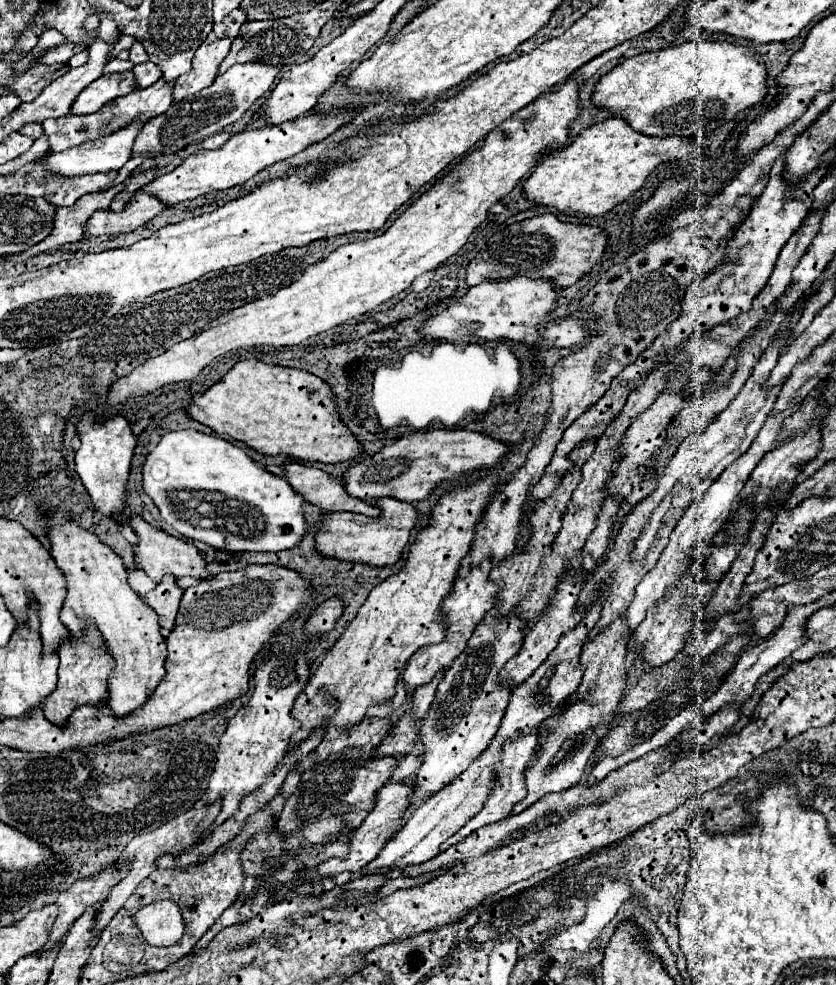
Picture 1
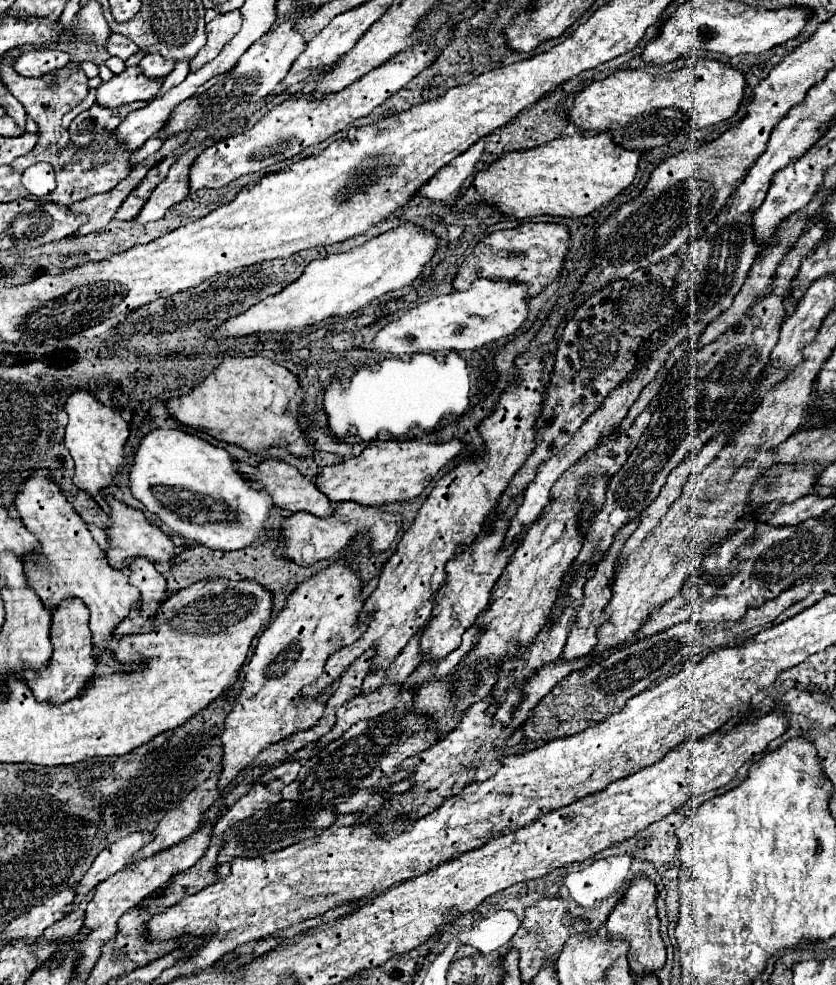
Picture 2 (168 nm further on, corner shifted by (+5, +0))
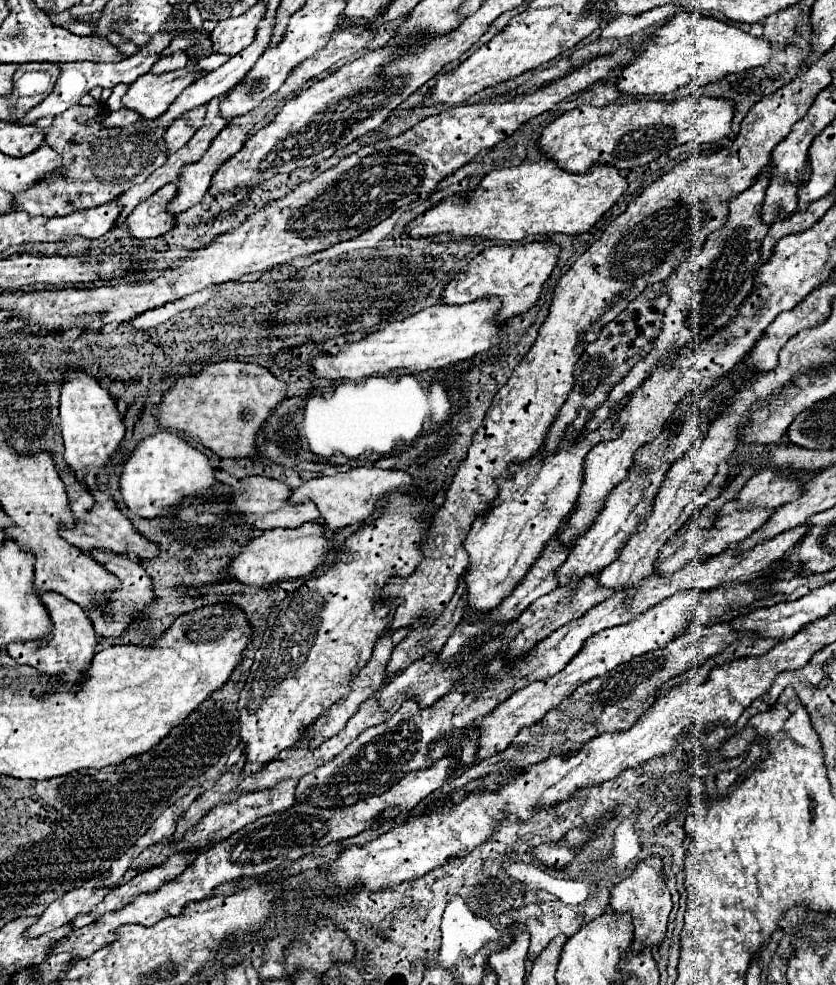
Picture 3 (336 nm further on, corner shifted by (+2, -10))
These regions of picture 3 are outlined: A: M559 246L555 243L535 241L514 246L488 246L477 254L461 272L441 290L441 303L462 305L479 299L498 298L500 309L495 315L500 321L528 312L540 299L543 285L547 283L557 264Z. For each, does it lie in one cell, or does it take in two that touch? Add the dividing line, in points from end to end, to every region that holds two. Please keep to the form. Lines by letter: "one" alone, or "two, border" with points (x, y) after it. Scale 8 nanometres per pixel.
A: one

